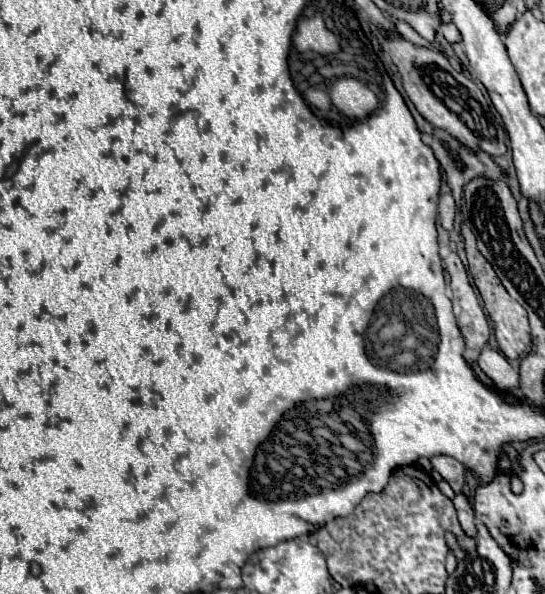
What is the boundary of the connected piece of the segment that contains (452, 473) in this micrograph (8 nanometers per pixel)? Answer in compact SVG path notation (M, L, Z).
M435 455L431 457L431 465L453 487L455 493L461 493L465 483L465 467L457 459L447 455Z

